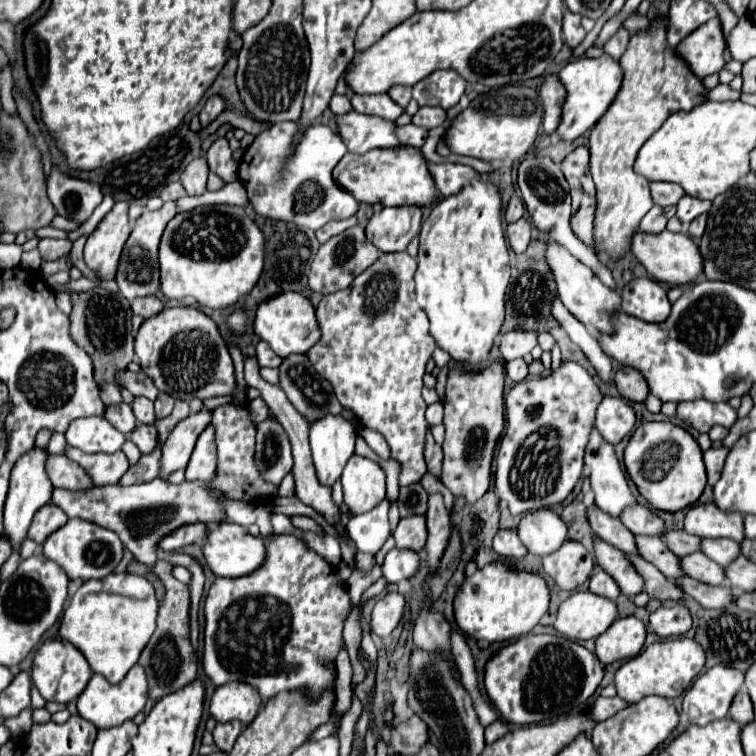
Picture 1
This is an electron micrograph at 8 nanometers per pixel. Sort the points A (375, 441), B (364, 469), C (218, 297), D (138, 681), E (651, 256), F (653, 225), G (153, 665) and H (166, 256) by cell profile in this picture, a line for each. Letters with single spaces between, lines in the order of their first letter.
A
B
C H
D
E
F
G

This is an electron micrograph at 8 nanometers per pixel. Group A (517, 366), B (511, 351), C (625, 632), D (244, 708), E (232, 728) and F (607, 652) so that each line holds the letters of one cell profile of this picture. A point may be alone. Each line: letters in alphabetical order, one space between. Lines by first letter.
A
B
C F
D
E

